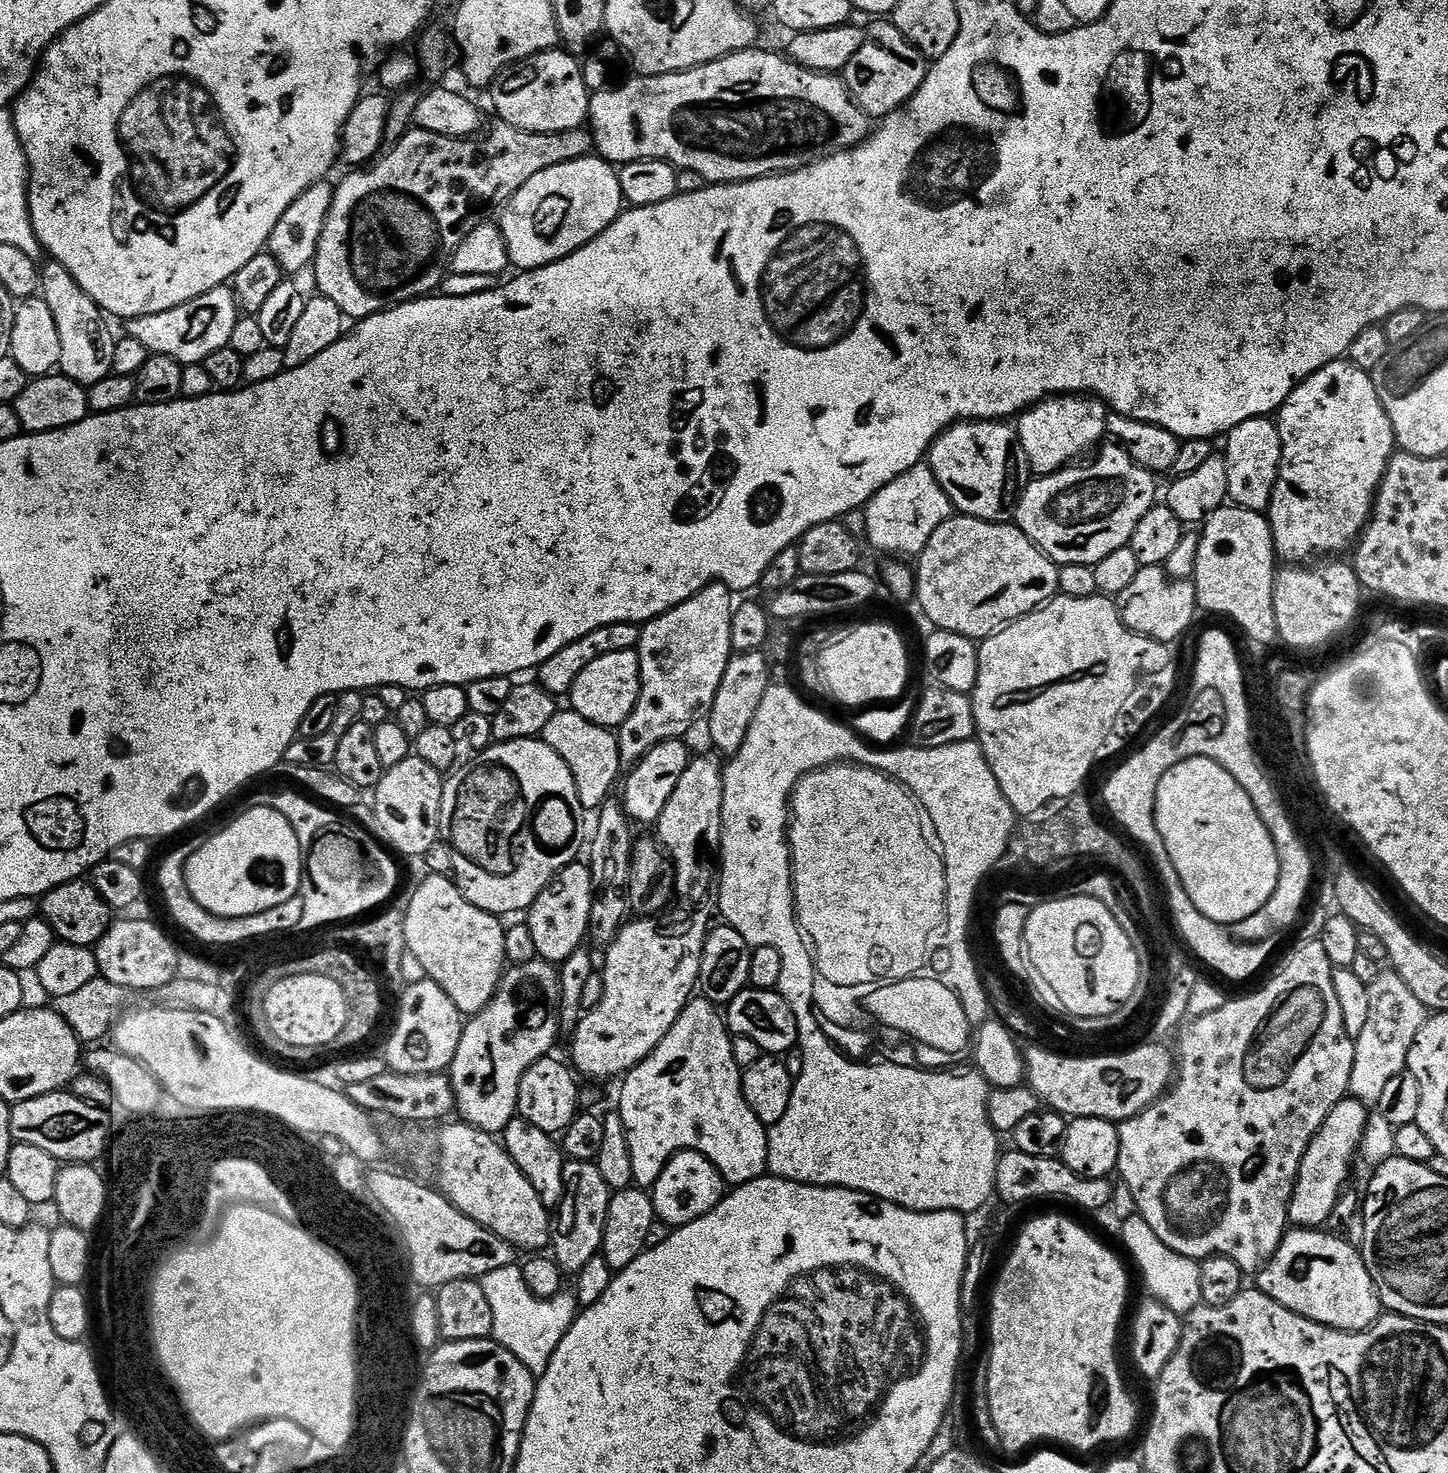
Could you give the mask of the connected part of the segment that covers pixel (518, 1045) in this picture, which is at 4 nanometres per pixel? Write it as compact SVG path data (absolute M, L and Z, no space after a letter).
M537 958L534 962L526 962L525 964L513 964L505 971L504 977L500 979L498 990L494 994L494 998L489 1002L486 1008L483 1008L474 1017L471 1017L465 1023L464 1033L458 1044L458 1050L452 1059L452 1066L450 1069L450 1079L452 1082L452 1089L456 1095L456 1112L461 1116L463 1123L473 1124L478 1130L483 1132L491 1132L493 1134L503 1133L510 1121L517 1115L516 1103L518 1102L518 1086L522 1086L522 1074L526 1074L526 1070L530 1070L530 1066L534 1066L534 1062L545 1059L549 1055L548 1052L556 1044L556 1039L562 1036L562 1029L560 1026L560 974L557 965L550 964L546 960Z

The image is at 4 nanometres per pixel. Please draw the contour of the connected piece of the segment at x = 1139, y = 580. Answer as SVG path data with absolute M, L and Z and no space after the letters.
M1161 566L1140 567L1134 582L1130 582L1130 586L1126 586L1126 590L1122 590L1122 594L1118 594L1114 599L1118 614L1129 630L1169 646L1175 645L1175 640L1195 622L1196 612L1198 613L1195 583L1192 580L1174 580Z

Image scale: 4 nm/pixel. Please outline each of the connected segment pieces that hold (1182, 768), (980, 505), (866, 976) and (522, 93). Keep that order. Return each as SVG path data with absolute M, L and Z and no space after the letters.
M1195 756L1166 770L1156 791L1156 829L1162 834L1166 854L1170 854L1170 862L1174 862L1174 870L1178 870L1186 894L1190 894L1190 902L1194 902L1206 918L1216 924L1235 926L1258 914L1258 910L1270 902L1280 873L1274 842L1250 795L1218 762Z
M969 420L953 424L932 443L926 463L932 468L939 486L952 500L953 509L957 513L991 524L1007 524L1015 517L1020 493L1024 491L1030 476L1026 450L1022 450L1015 427L998 420Z
M851 762L830 764L826 768L819 768L810 774L806 774L796 784L790 801L790 819L788 821L788 849L792 855L792 889L794 892L800 892L800 920L804 920L804 932L808 932L808 937L811 938L812 944L816 948L816 960L820 963L820 972L822 975L828 976L829 980L842 984L854 984L864 983L866 980L875 980L878 976L904 976L904 972L912 972L912 968L916 968L916 964L920 964L920 956L924 956L924 944L928 941L929 934L936 929L936 924L940 924L940 907L944 900L944 871L946 871L944 851L942 850L942 842L940 841L939 834L927 830L927 821L928 815L925 814L919 800L904 785L893 780L891 776L885 776L884 773L874 768L865 767L862 764L853 764Z
M557 46L546 52L539 52L530 58L511 64L509 68L501 70L499 76L490 86L492 104L496 107L499 119L512 128L523 132L537 132L538 134L558 134L572 132L575 128L584 128L588 122L588 111L592 96L584 77L584 65L571 56L571 51Z

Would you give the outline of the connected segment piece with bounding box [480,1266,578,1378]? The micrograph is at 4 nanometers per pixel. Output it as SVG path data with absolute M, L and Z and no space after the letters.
M520 1266L494 1270L483 1276L480 1285L482 1290L486 1290L486 1302L490 1302L490 1310L494 1310L494 1326L492 1327L491 1339L502 1345L506 1350L510 1350L510 1354L514 1354L514 1358L518 1358L518 1362L522 1362L522 1366L526 1366L526 1370L530 1370L533 1377L543 1376L546 1366L550 1366L550 1358L554 1358L554 1350L558 1350L558 1342L562 1342L562 1338L576 1321L578 1305L575 1295L561 1294L549 1300L538 1298L532 1293L530 1286L526 1286L524 1270Z

